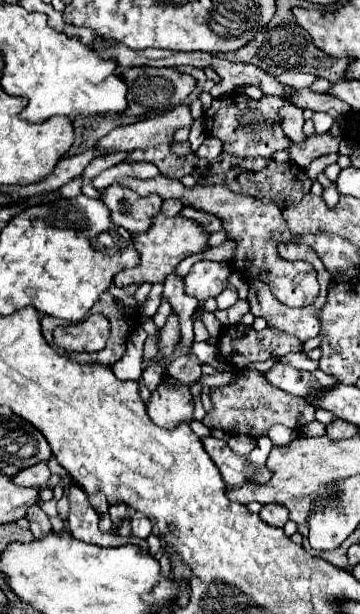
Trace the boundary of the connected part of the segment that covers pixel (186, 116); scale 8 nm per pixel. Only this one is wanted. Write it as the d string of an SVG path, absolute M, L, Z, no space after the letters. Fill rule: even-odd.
M179 105L163 115L153 119L141 119L133 125L115 127L107 137L99 141L99 149L103 155L117 151L133 151L133 149L149 149L153 145L173 143L173 133L185 125L191 125L193 117L187 105Z

